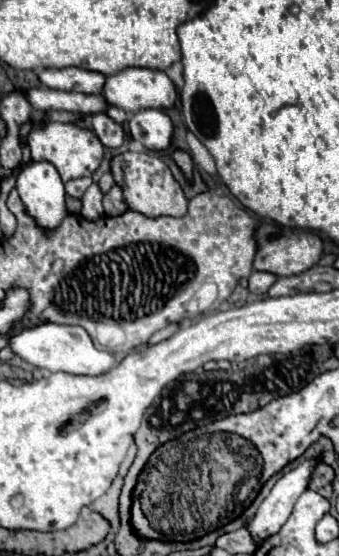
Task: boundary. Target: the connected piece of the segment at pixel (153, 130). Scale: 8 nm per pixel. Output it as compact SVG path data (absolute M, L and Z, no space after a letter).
M140 110L130 118L130 134L144 148L162 152L172 146L174 126L162 110Z

